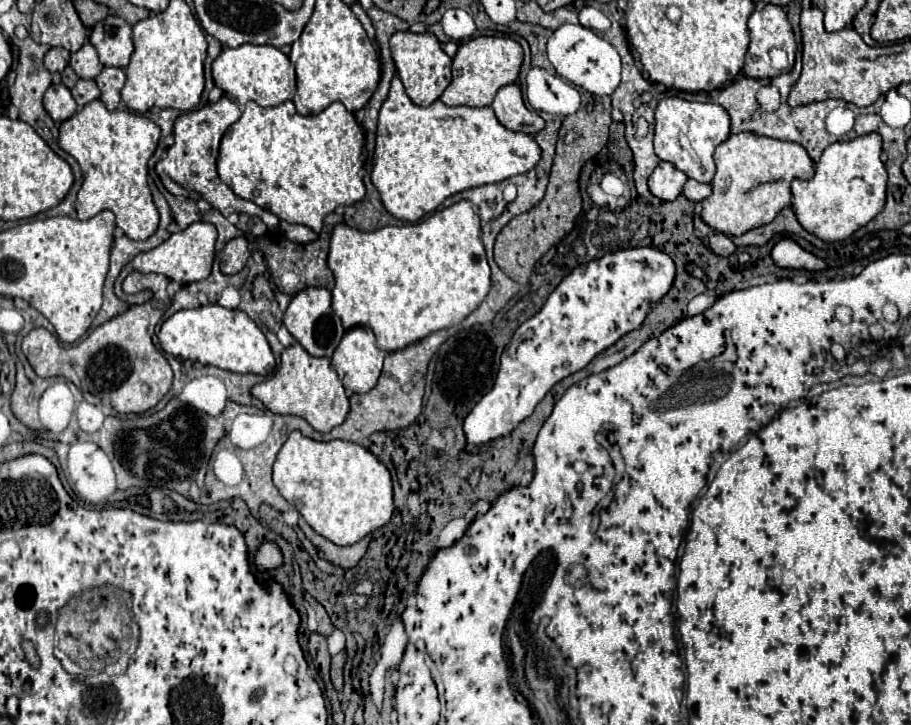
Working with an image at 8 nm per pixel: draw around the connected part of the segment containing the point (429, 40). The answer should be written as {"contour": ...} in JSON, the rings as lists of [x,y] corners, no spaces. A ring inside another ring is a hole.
{"contour":[[[396,32],[390,38],[390,46],[392,46],[392,58],[396,64],[396,72],[404,84],[410,100],[418,106],[430,106],[434,100],[438,100],[442,96],[444,88],[452,80],[452,74],[450,74],[452,58],[442,50],[442,44],[438,42],[438,38],[430,32],[424,32],[424,34]]]}

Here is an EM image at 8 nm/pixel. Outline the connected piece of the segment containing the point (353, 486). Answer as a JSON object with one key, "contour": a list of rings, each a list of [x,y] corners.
{"contour":[[[294,430],[276,456],[272,480],[278,492],[304,516],[310,528],[338,546],[356,544],[366,534],[374,532],[376,528],[382,528],[390,520],[394,510],[390,470],[376,454],[372,454],[368,448],[354,442],[344,442],[344,440],[316,442],[304,436],[302,432]]]}

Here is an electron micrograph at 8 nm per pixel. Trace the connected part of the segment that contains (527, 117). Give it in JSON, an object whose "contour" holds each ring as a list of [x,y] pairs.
{"contour":[[[508,84],[500,88],[492,102],[492,108],[496,112],[498,122],[508,130],[534,136],[544,128],[544,120],[534,110],[526,108],[518,84]]]}

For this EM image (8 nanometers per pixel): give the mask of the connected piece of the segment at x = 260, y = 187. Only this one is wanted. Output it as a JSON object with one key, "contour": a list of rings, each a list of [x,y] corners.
{"contour":[[[288,100],[274,108],[262,108],[256,102],[248,102],[240,120],[234,122],[222,136],[218,174],[232,192],[244,200],[252,200],[260,208],[276,214],[290,224],[304,224],[314,232],[322,230],[324,218],[338,206],[350,206],[364,198],[363,178],[366,173],[362,162],[364,134],[354,120],[354,114],[344,108],[342,102],[330,104],[316,116],[302,116]]]}

